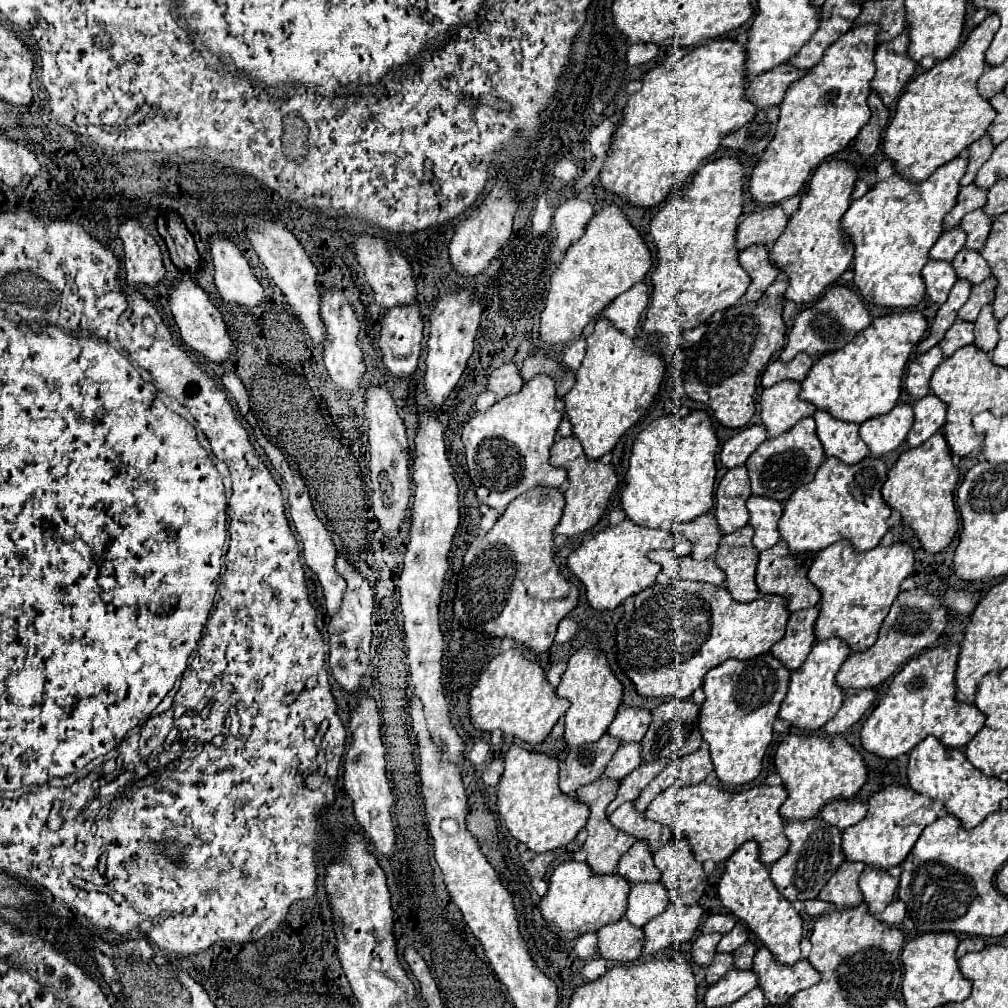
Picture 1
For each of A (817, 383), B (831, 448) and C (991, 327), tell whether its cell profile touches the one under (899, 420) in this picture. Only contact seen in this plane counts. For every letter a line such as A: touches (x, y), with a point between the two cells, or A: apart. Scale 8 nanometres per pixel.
A: touches (880, 415)
B: touches (863, 440)
C: apart

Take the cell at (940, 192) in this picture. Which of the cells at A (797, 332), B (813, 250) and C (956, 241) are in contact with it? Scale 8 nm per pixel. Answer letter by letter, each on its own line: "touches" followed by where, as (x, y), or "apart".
A: touches (859, 294)
B: touches (848, 236)
C: touches (934, 243)

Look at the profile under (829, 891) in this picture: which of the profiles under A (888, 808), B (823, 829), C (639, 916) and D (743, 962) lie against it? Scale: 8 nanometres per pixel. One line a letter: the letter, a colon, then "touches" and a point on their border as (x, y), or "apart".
A: touches (856, 861)
B: touches (829, 878)
C: apart
D: apart

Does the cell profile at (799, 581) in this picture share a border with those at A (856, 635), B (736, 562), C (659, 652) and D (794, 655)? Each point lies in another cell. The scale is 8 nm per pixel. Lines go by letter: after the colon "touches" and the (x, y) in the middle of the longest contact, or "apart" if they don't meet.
A: touches (811, 581)
B: touches (754, 575)
C: touches (781, 595)
D: touches (804, 608)

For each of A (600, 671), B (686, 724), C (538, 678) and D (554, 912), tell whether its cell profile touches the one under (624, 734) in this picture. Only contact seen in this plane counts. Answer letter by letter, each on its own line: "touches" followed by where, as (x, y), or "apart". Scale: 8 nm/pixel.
A: touches (613, 718)
B: touches (648, 727)
C: apart
D: apart

